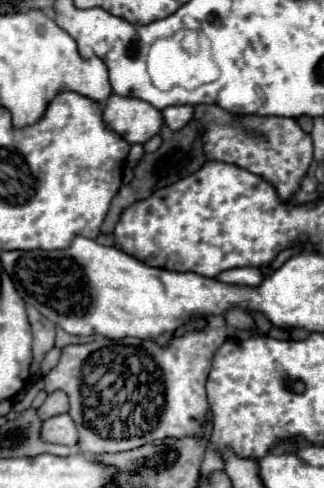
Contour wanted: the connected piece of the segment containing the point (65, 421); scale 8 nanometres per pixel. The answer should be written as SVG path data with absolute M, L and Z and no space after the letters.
M68 413L56 415L52 419L46 419L42 423L40 431L42 439L46 443L58 443L58 445L76 445L76 427Z

